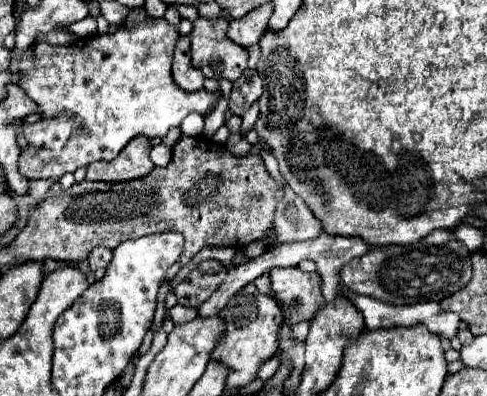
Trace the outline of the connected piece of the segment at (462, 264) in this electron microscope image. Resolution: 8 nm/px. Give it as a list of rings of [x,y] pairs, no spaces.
[[[437,229],[413,245],[373,247],[365,255],[351,259],[339,271],[341,283],[359,295],[385,301],[389,305],[415,305],[419,301],[441,301],[463,289],[471,279],[471,251],[453,235]]]

